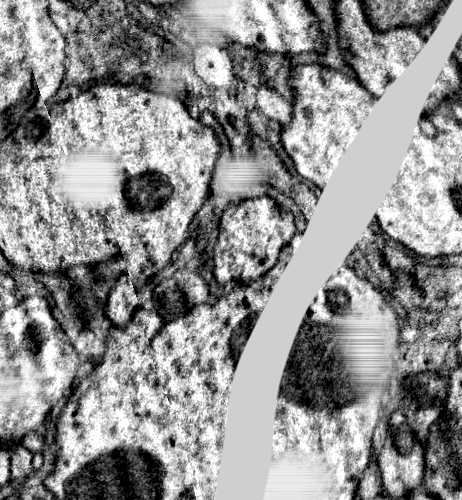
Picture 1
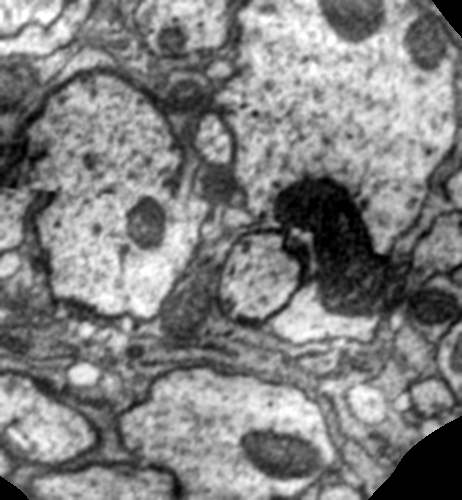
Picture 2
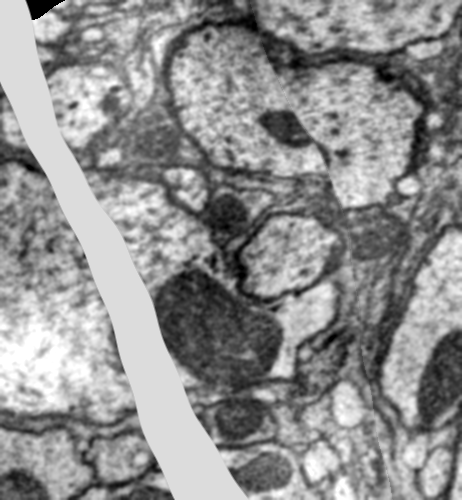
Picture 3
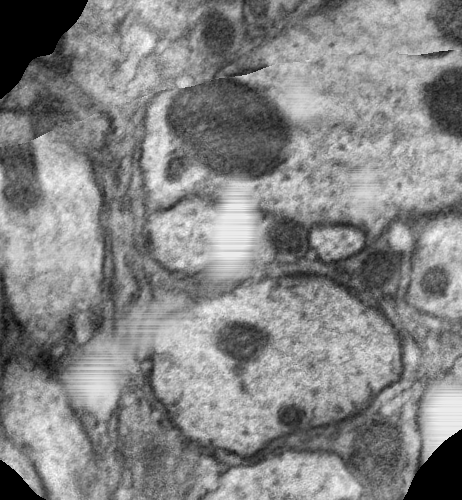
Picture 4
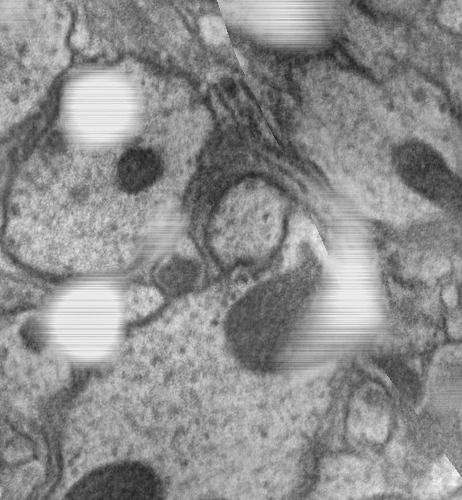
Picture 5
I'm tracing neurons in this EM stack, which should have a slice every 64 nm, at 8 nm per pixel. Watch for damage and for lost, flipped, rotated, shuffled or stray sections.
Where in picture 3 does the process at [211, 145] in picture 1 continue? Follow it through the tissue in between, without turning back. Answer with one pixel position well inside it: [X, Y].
[242, 100]

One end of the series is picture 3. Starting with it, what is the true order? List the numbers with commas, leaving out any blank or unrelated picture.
3, 2, 5, 4, 1

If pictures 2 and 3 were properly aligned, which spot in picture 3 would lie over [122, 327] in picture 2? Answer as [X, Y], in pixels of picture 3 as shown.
[415, 185]

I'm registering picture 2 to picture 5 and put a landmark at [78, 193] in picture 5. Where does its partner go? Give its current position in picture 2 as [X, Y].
[90, 159]

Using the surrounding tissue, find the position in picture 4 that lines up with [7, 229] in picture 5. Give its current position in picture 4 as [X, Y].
[387, 382]

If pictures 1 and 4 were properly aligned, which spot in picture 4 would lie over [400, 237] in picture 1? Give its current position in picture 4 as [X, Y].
[93, 183]

